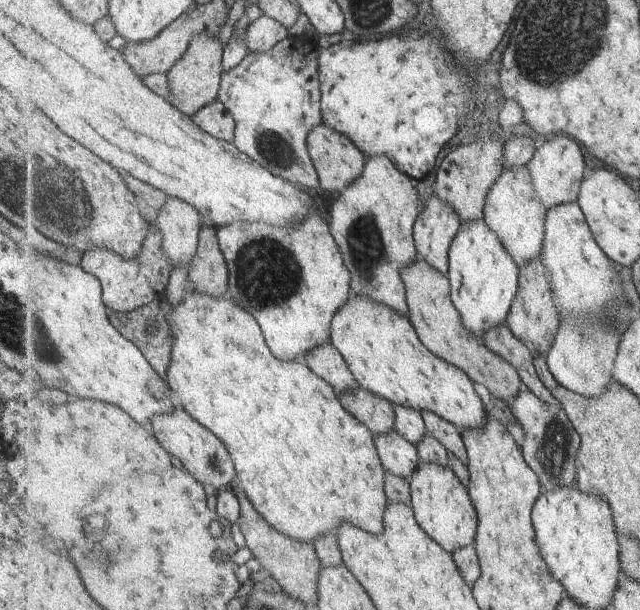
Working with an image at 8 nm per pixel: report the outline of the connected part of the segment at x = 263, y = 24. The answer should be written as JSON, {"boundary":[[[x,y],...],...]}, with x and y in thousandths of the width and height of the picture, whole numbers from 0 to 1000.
{"boundary":[[[409,26],[386,46],[384,69],[391,85],[419,85],[452,61],[452,48],[428,30]]]}

